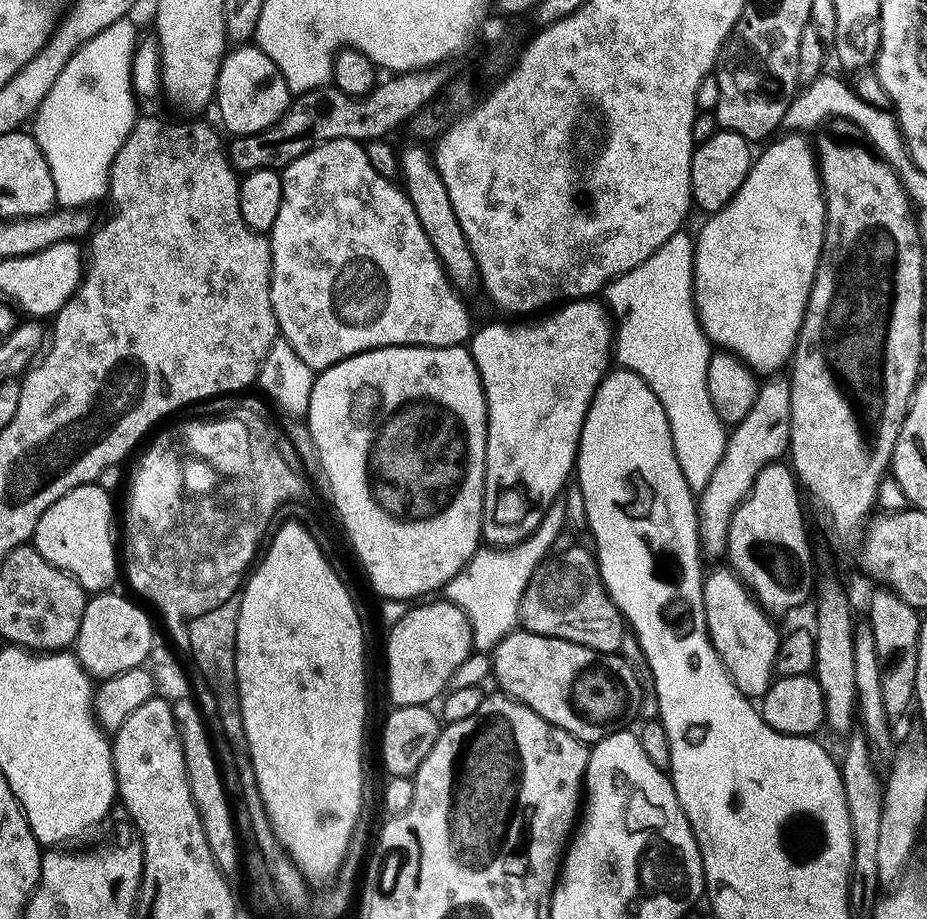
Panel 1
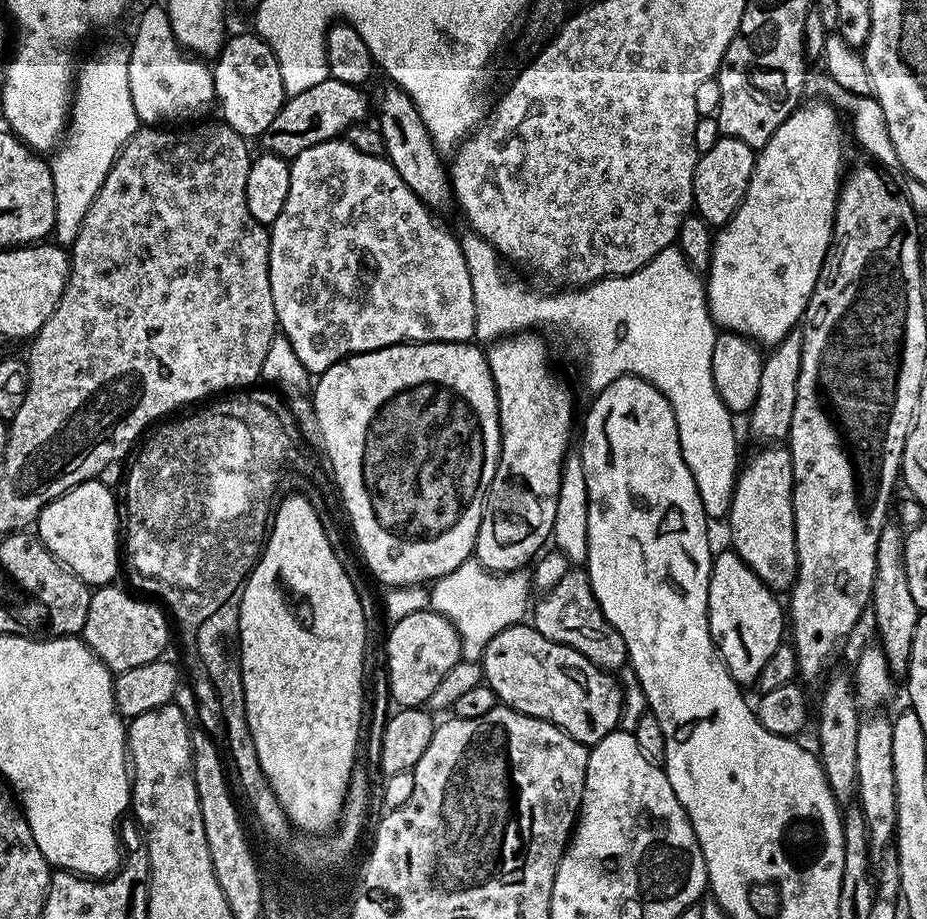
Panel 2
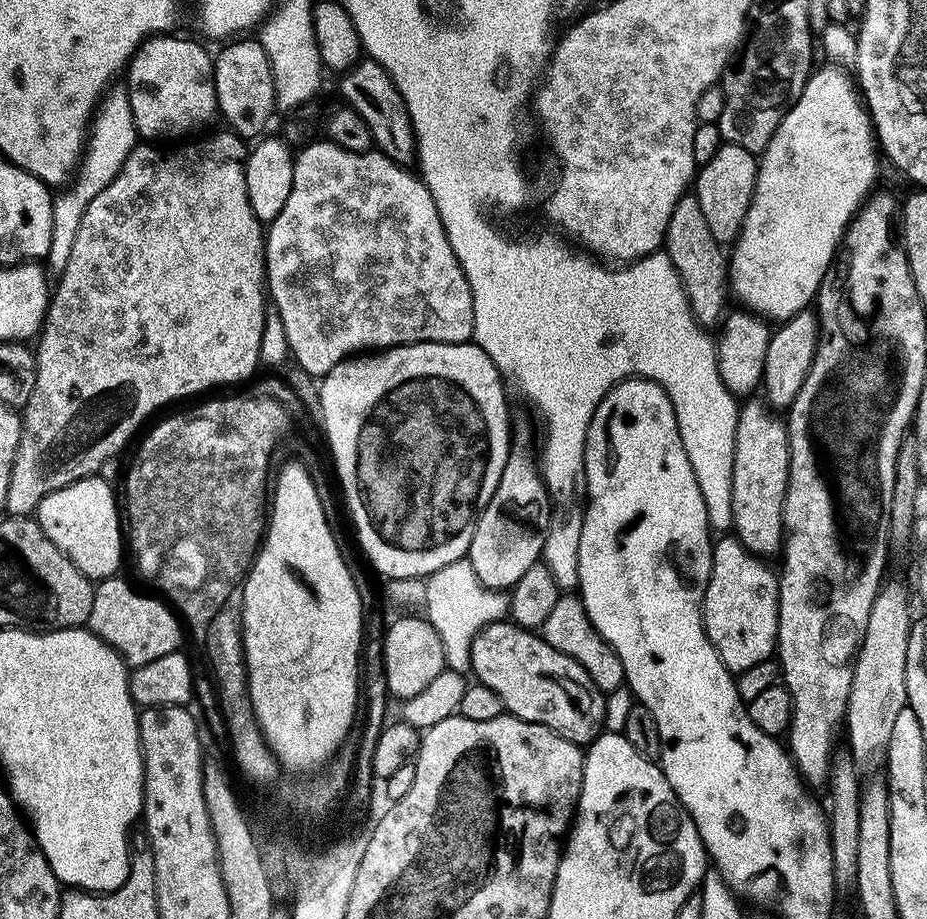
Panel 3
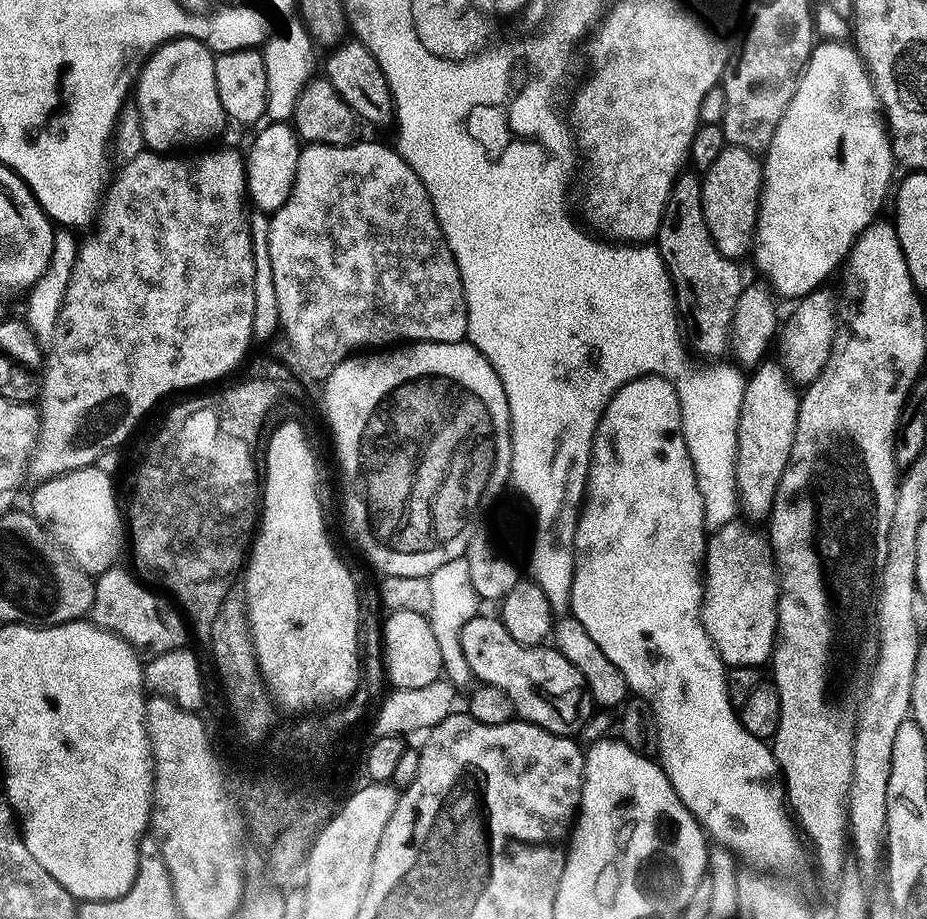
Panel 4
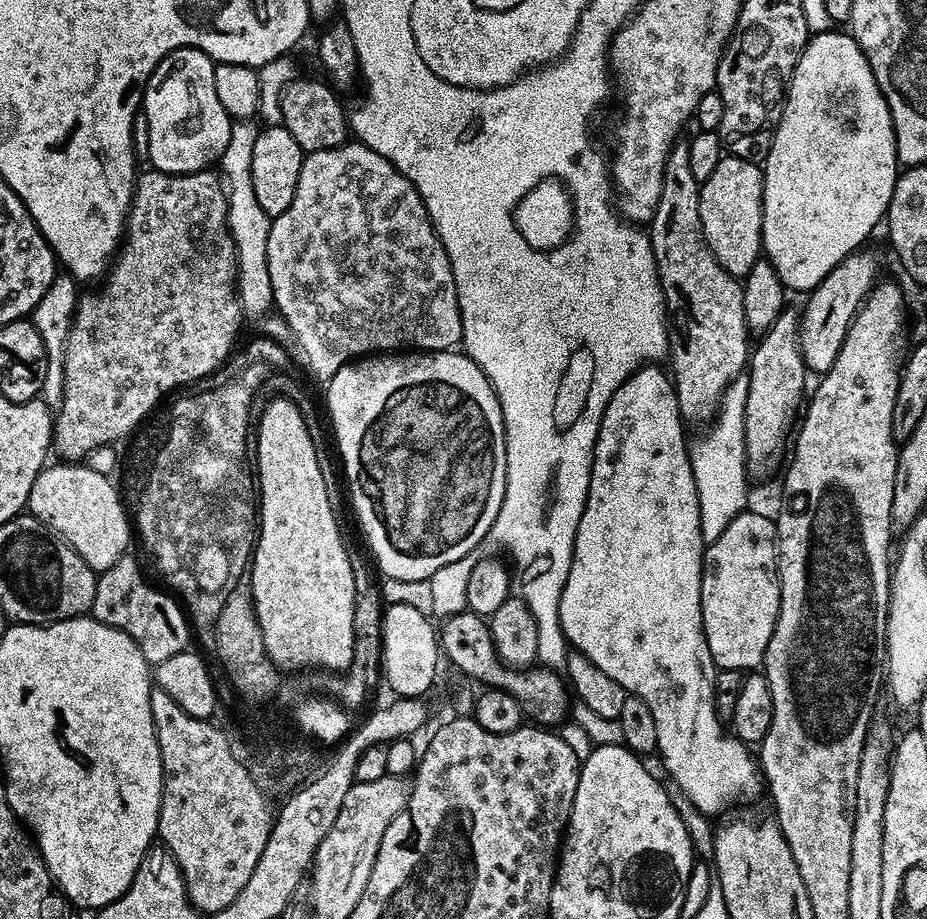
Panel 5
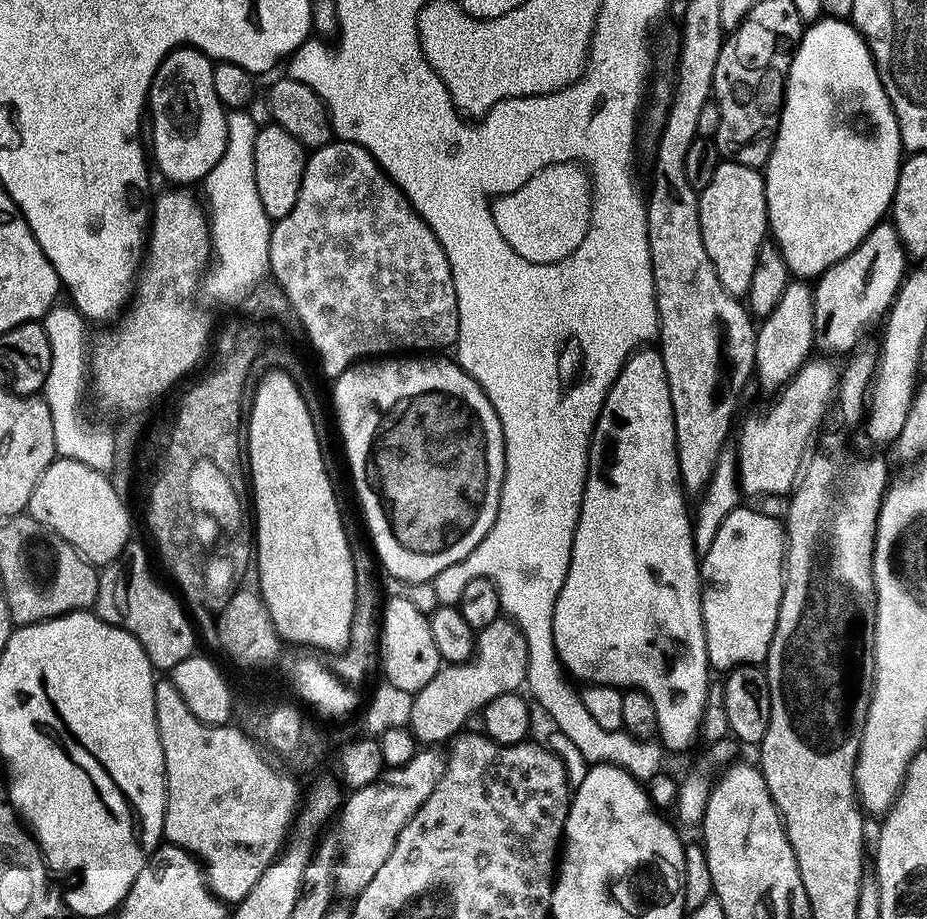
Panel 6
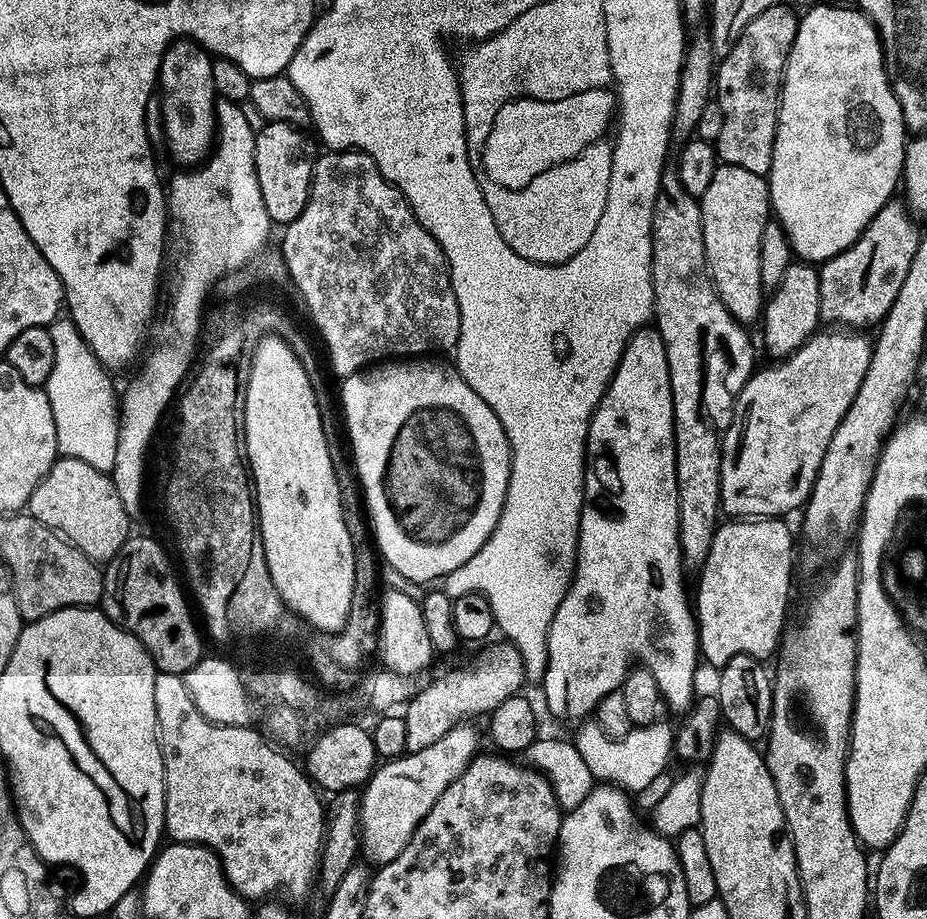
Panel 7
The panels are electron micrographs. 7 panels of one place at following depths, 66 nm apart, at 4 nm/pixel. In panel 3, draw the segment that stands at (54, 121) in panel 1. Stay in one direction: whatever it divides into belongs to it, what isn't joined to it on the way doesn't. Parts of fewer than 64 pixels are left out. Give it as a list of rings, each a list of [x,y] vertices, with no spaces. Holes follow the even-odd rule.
[[[113,87],[101,99],[94,113],[90,131],[86,136],[86,147],[78,164],[76,185],[69,192],[64,192],[61,196],[57,195],[52,201],[52,237],[46,264],[56,274],[64,271],[66,262],[70,259],[70,249],[74,246],[74,234],[78,234],[78,222],[82,222],[82,214],[86,206],[116,177],[122,162],[126,162],[130,150],[138,143],[138,133],[136,124],[132,121],[132,107],[128,101],[127,91],[123,87],[115,88]]]

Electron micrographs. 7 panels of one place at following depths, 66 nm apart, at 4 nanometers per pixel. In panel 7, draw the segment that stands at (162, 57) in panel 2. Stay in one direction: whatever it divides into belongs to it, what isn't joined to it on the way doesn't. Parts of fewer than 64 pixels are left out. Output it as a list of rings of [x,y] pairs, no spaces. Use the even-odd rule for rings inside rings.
[[[180,38],[173,42],[173,44],[165,50],[164,57],[162,58],[162,62],[160,63],[160,74],[158,77],[158,100],[160,96],[160,120],[162,123],[164,123],[164,140],[166,143],[168,143],[168,152],[173,156],[174,159],[177,160],[178,163],[180,163],[180,166],[196,166],[201,162],[206,161],[214,148],[214,141],[217,139],[215,106],[218,97],[216,95],[216,87],[214,86],[212,61],[213,57],[209,55],[209,53],[205,51],[205,49],[201,48],[199,44],[187,38]]]

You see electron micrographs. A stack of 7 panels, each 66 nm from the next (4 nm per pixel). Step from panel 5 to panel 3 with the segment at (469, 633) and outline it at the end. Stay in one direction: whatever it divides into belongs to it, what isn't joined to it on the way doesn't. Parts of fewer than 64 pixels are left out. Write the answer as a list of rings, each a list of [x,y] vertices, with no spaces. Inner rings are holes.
[[[501,618],[494,624],[488,624],[477,633],[472,642],[470,657],[472,672],[479,683],[490,686],[498,698],[502,698],[505,713],[534,722],[554,730],[570,742],[587,746],[605,731],[605,693],[586,674],[586,670],[574,658],[554,650],[544,641],[543,635],[522,628],[519,625]]]

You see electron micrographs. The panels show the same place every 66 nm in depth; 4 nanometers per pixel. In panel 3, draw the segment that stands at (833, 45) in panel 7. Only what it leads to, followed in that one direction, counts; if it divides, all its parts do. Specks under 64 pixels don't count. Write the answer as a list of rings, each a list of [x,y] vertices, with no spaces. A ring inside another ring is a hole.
[[[839,66],[827,67],[817,67],[809,76],[802,94],[796,99],[791,110],[784,116],[784,121],[778,126],[774,138],[759,157],[756,169],[756,192],[752,195],[750,210],[746,214],[740,235],[734,241],[736,253],[731,253],[730,256],[730,288],[734,296],[737,296],[744,303],[741,305],[745,309],[751,310],[757,316],[763,316],[772,322],[789,320],[796,312],[805,311],[815,301],[816,293],[820,291],[820,284],[824,280],[824,275],[828,273],[828,267],[832,265],[833,260],[836,258],[836,253],[840,247],[840,239],[844,236],[845,228],[852,221],[852,217],[856,215],[861,204],[868,199],[870,193],[877,187],[876,156],[878,157],[878,144],[874,139],[872,117],[868,115],[867,107],[857,85],[854,83],[853,77]]]

